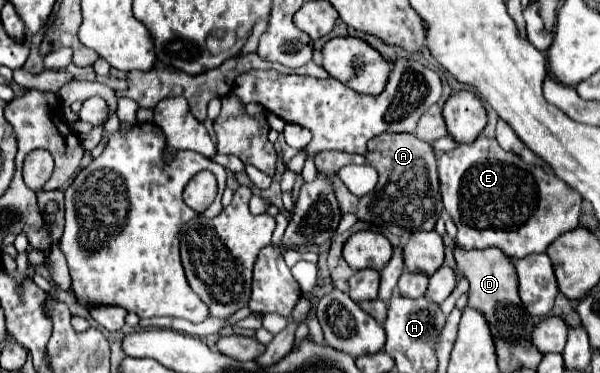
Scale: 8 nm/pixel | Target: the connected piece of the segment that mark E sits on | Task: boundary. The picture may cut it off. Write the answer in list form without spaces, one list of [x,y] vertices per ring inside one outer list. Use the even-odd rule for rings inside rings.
[[[479,136],[473,144],[461,144],[439,158],[439,180],[443,206],[457,226],[457,246],[461,248],[501,248],[511,258],[525,258],[533,252],[545,252],[563,232],[579,224],[583,198],[573,188],[565,186],[559,178],[541,166],[525,164],[517,154],[505,152],[495,138]]]

